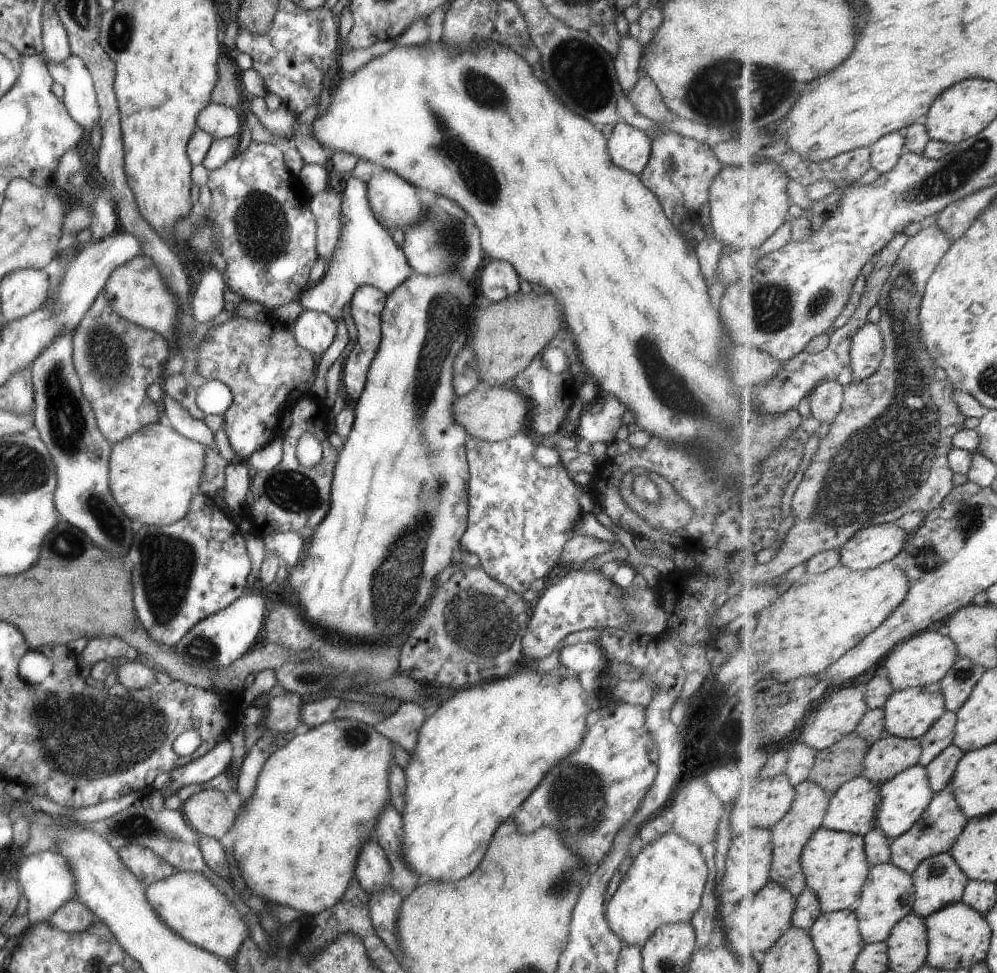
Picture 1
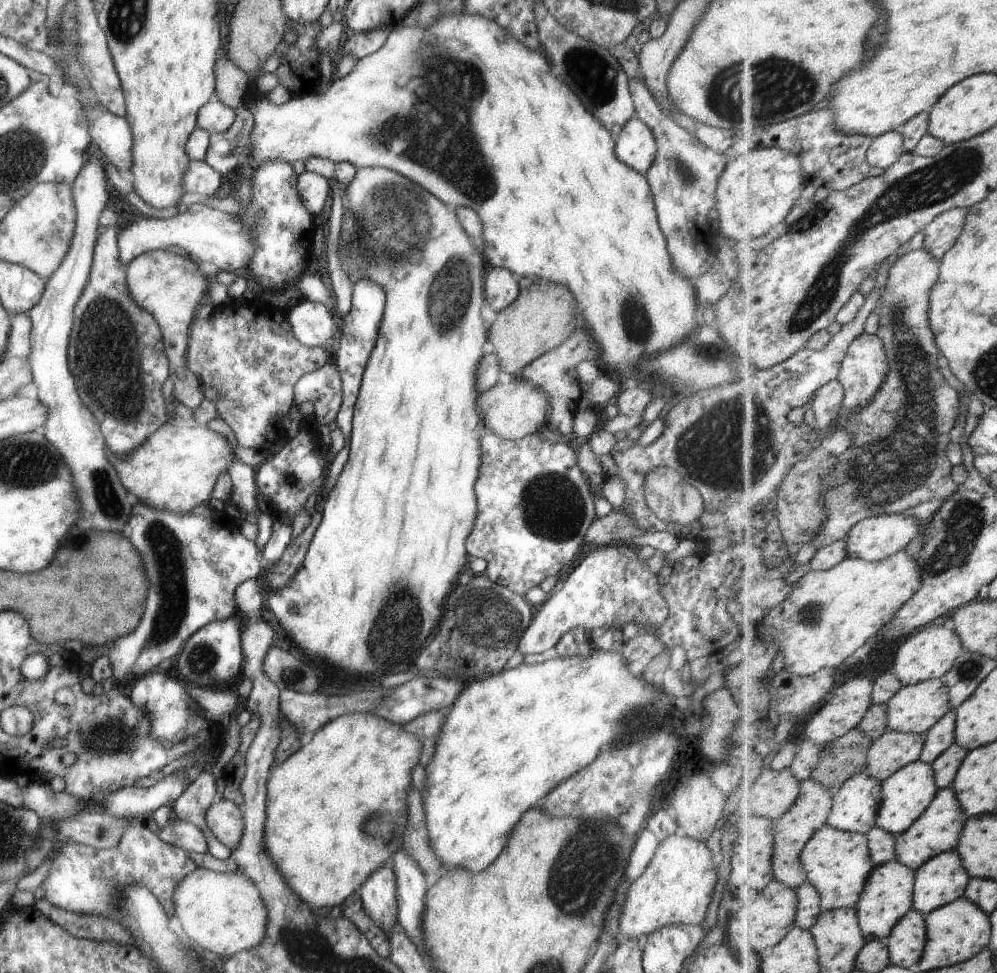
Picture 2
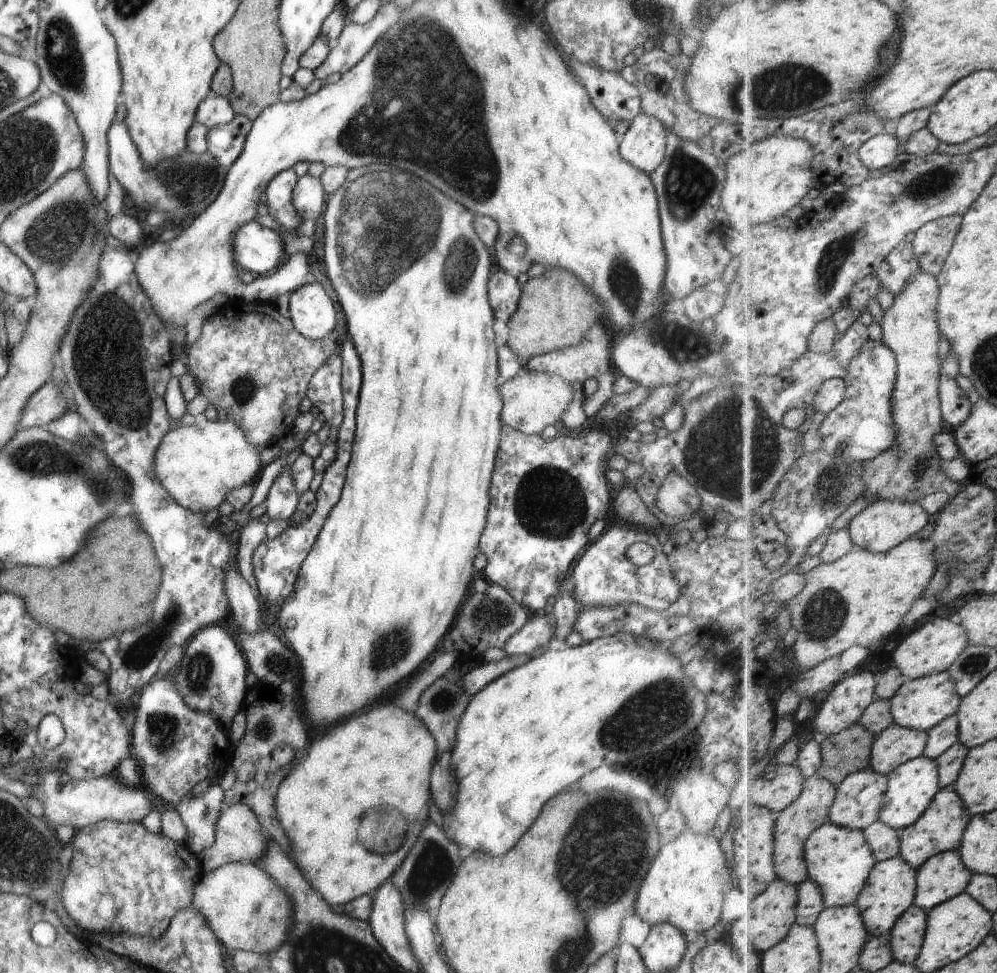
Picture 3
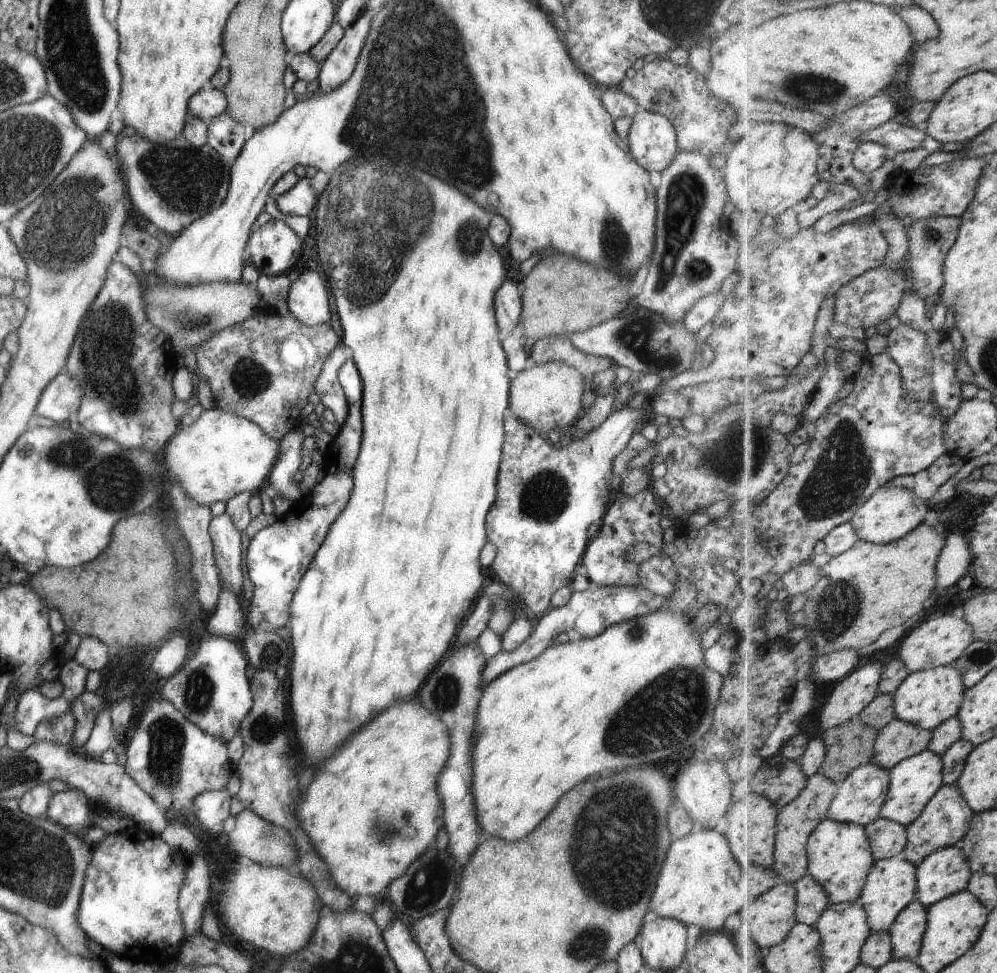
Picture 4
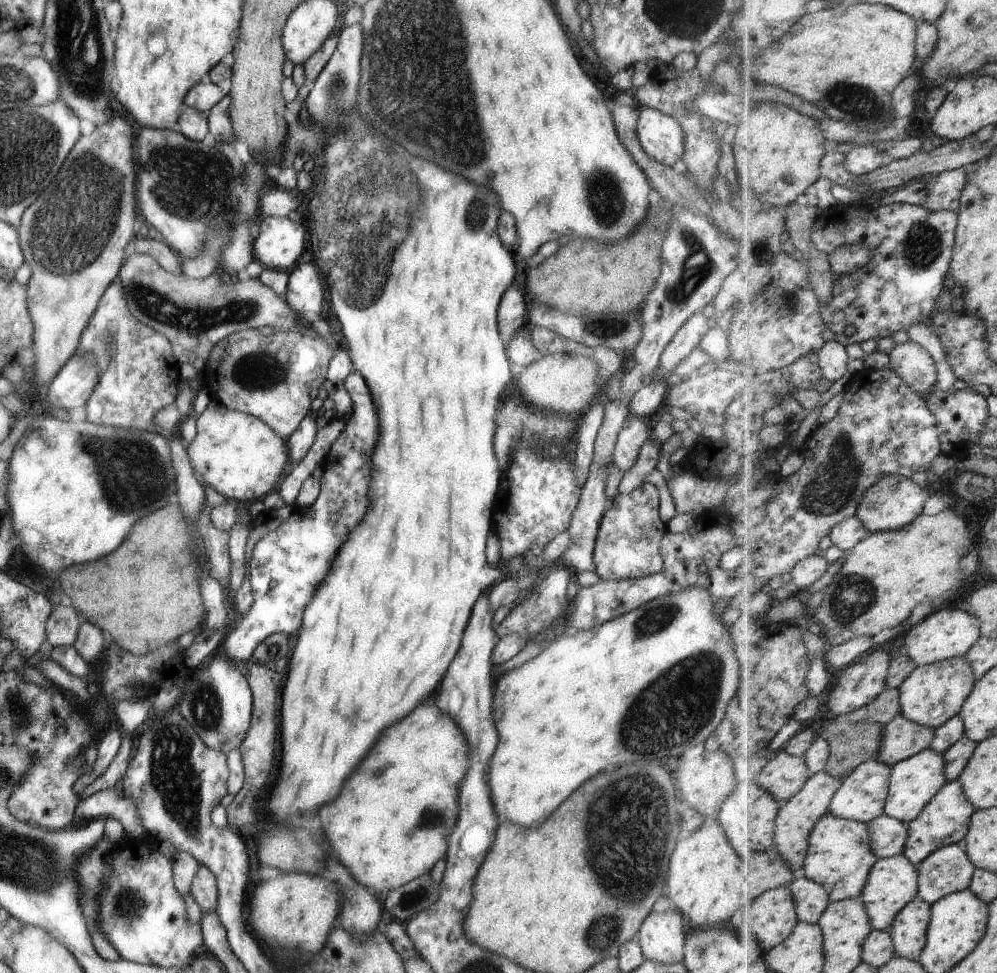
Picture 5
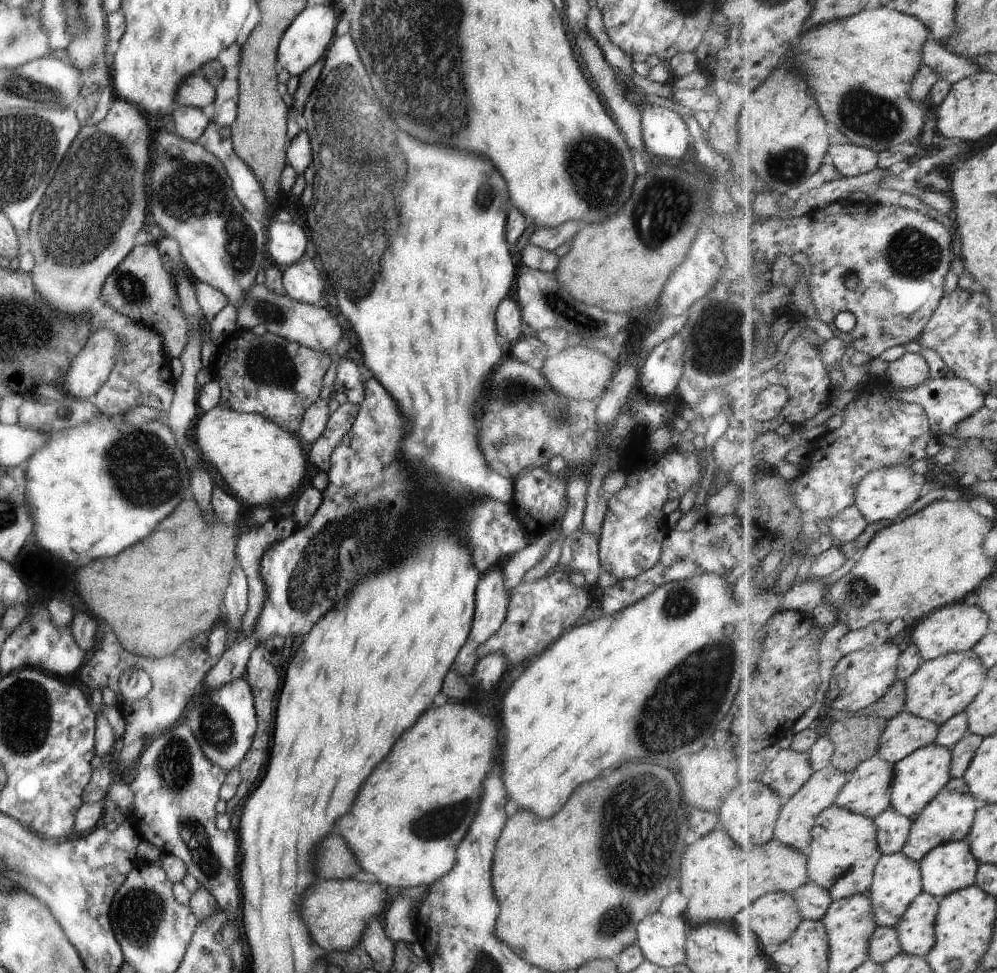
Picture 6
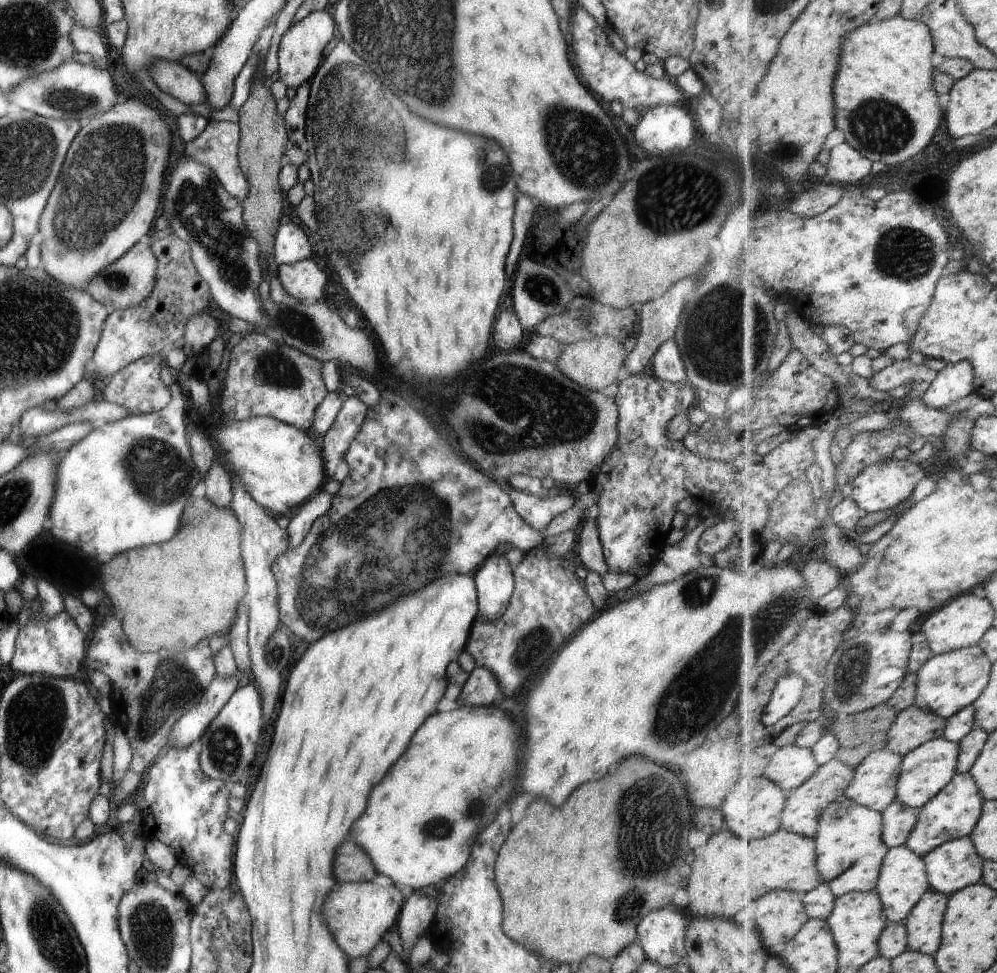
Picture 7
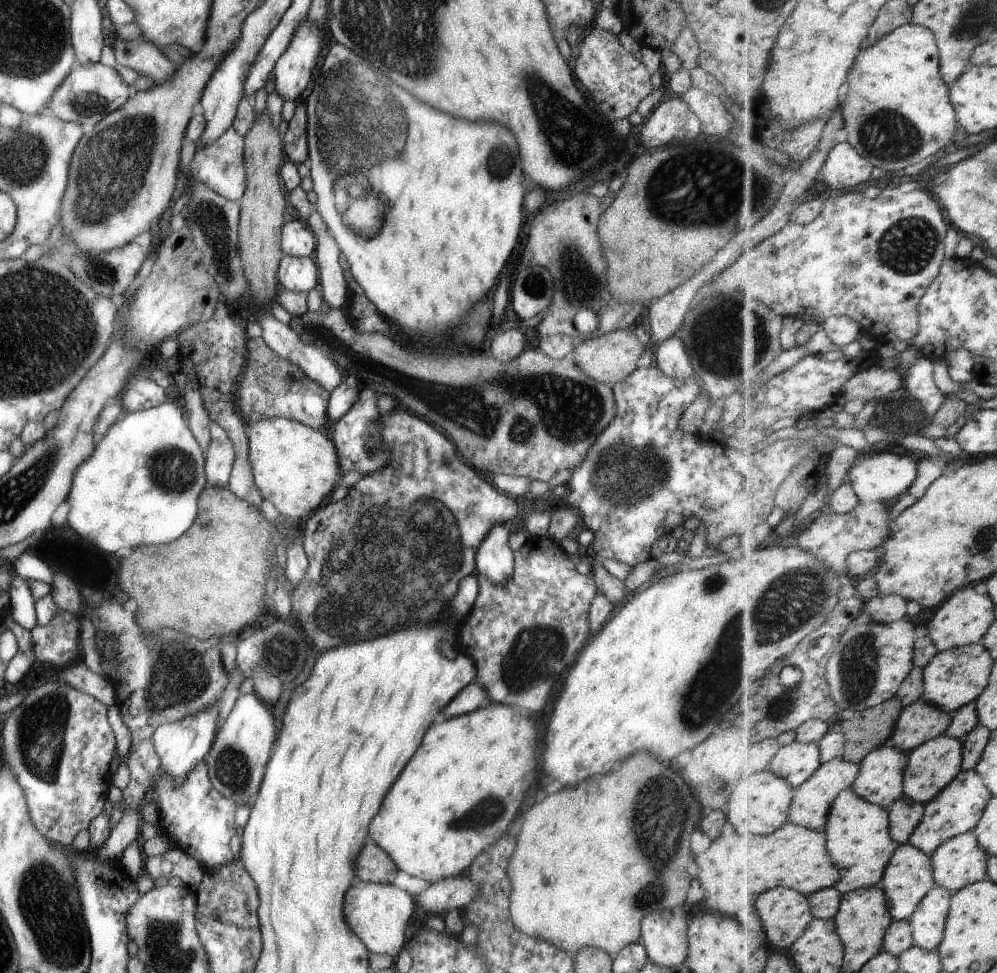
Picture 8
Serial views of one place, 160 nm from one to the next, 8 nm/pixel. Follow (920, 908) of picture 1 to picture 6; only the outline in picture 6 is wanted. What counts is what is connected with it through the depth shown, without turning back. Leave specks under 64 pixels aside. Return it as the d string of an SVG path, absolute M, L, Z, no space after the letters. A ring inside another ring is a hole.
M965 840L941 843L920 863L924 892L944 898L975 885L981 862Z

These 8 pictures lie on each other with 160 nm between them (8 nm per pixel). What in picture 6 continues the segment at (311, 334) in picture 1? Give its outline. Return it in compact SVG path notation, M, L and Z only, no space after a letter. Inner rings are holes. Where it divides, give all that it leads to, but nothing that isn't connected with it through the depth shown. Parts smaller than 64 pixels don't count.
M298 259L282 267L281 280L285 295L294 301L313 305L322 297L323 280L311 260Z

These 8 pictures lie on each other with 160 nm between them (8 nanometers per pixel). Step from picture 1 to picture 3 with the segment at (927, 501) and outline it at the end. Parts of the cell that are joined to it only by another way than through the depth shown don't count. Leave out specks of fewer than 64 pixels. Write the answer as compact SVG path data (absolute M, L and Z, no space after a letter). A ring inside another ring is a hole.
M920 270L915 281L895 297L880 325L884 330L882 340L896 354L898 376L896 390L892 394L892 418L898 436L896 446L880 454L873 461L863 462L866 468L862 479L866 492L863 498L870 502L877 499L901 499L915 501L933 492L943 490L950 498L958 495L964 485L951 480L941 468L942 458L934 447L934 438L949 429L944 422L940 399L941 363L939 358L940 323L938 304L940 283L938 278Z

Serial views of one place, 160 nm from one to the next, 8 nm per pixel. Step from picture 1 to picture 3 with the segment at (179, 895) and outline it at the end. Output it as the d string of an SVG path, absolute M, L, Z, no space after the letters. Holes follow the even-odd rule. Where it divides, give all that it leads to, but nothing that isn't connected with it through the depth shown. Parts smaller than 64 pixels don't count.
M251 861L225 863L211 872L202 873L193 887L189 905L193 905L204 916L207 926L229 954L236 950L272 954L286 939L293 923L290 898L281 892L281 888L263 869Z

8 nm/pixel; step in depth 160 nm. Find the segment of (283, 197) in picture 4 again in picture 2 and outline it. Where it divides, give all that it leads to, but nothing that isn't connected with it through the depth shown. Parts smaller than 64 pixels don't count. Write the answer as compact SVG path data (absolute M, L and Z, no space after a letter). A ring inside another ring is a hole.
M305 170L298 174L296 192L307 212L316 219L330 196L330 185L331 182L320 174Z

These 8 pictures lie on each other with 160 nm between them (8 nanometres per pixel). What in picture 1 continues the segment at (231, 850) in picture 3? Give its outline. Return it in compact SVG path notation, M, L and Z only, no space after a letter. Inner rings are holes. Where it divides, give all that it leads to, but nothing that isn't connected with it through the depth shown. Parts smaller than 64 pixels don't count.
M214 787L193 793L182 803L180 811L182 815L189 820L189 824L191 824L197 833L207 835L217 840L230 830L236 817L235 812L233 812L225 800L225 794Z

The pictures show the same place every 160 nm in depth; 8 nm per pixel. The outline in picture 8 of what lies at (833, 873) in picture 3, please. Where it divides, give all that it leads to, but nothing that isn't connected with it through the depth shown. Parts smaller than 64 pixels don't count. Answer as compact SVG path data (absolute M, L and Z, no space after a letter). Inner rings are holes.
M849 788L836 799L828 818L829 821L824 831L827 839L827 850L833 864L841 871L840 882L837 882L835 888L844 895L861 888L878 887L884 878L885 870L888 869L893 854L901 846L899 842L893 840L890 833L888 809L868 802L868 800L857 795L853 788Z

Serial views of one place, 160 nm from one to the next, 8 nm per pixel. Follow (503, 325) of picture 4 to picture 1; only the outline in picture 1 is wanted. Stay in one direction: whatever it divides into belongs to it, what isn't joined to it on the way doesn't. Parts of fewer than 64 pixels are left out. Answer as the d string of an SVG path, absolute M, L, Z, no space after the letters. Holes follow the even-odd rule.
M491 259L481 268L479 290L481 296L496 303L519 291L519 276L508 262Z

